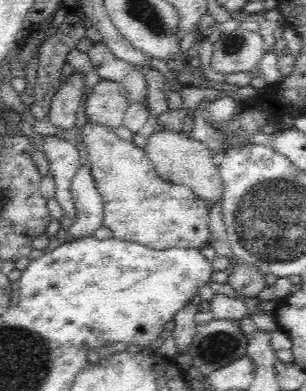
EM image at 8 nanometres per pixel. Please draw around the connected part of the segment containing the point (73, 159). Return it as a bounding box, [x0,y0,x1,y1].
[44,136,81,218]

